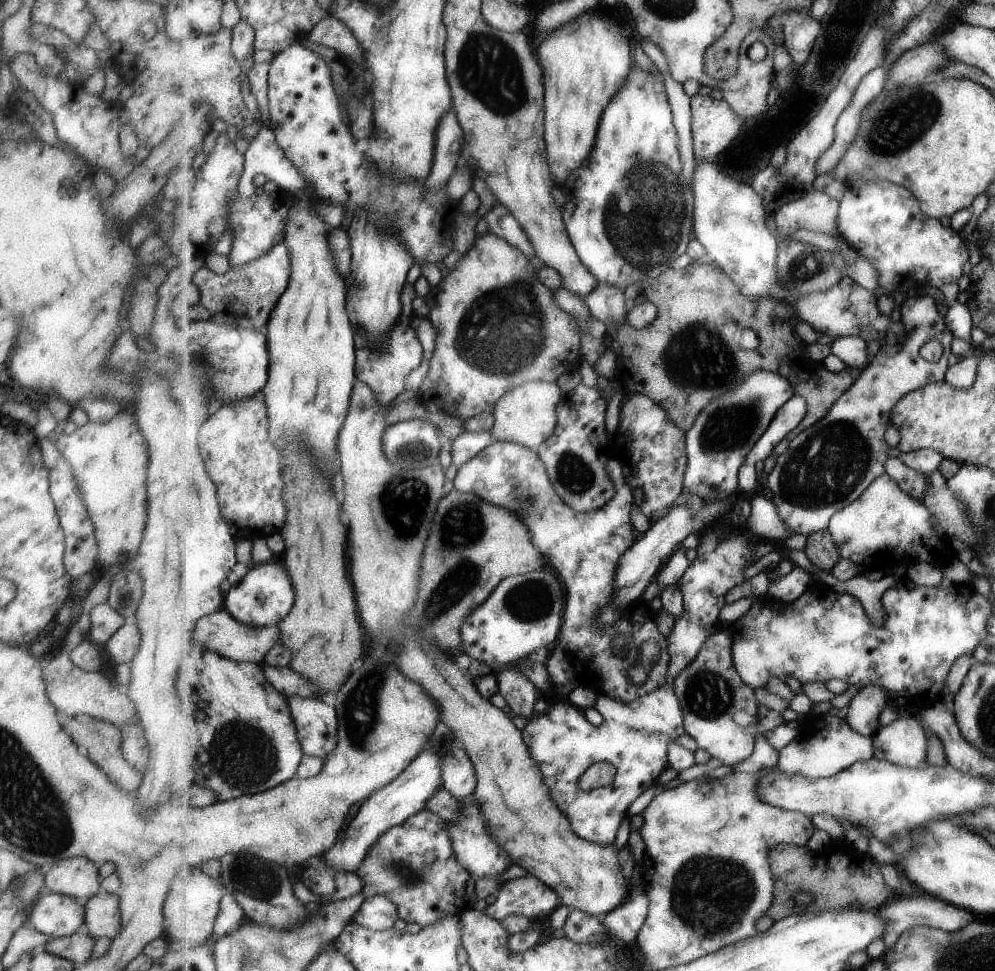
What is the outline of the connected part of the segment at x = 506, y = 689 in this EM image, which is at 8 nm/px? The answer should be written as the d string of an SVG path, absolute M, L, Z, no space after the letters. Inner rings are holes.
M516 665L495 672L498 678L498 692L517 716L531 719L535 714L538 686Z

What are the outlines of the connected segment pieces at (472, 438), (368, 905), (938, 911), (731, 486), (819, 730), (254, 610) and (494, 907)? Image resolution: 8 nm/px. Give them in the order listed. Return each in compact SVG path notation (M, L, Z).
M463 431L455 438L452 446L453 464L447 470L447 480L455 480L458 470L466 462L475 458L479 452L491 446L496 440L492 431L478 434L478 432Z
M375 895L365 899L353 920L374 931L384 931L393 929L398 918L398 906L391 899Z
M924 892L921 897L917 898L903 898L896 896L883 906L880 911L888 920L886 935L882 938L886 951L893 947L898 941L900 934L908 928L917 925L927 925L943 930L959 930L961 926L965 926L965 924L969 924L969 922L973 922L973 920L979 918L973 911L957 906L956 904L951 904L950 902L944 901L927 892Z
M759 371L743 380L742 384L729 394L712 400L700 415L695 424L686 433L688 448L688 469L684 476L686 493L696 494L707 501L726 501L740 495L740 468L744 466L749 452L756 446L757 441L768 431L777 411L796 394L795 384L782 374L773 371Z
M827 713L809 718L805 727L798 729L797 736L780 750L779 762L771 771L802 774L815 777L830 777L839 774L860 760L876 756L875 738L857 732L846 718L837 718Z
M282 559L254 564L245 578L239 584L232 585L224 597L225 610L242 623L256 627L278 625L287 618L295 603L296 589Z
M528 873L503 882L497 891L497 900L487 906L485 912L498 921L507 915L518 914L537 922L560 905L560 896L555 889Z

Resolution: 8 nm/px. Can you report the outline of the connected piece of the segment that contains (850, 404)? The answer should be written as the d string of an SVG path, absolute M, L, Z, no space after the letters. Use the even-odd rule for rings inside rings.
M928 295L909 298L903 304L903 314L907 314L903 322L909 330L904 339L897 344L882 345L873 360L862 370L857 382L832 406L828 415L796 436L789 442L786 451L777 456L769 474L769 488L773 490L773 501L780 515L793 529L793 534L807 537L814 532L827 529L836 512L859 499L875 480L885 474L885 462L889 460L890 448L885 442L885 432L893 425L892 414L896 404L911 391L923 388L931 382L946 380L945 374L951 366L949 356L955 354L952 350L955 337L945 324L943 313L943 306L936 298ZM933 338L939 338L945 346L943 358L936 363L925 360L920 353L921 347Z

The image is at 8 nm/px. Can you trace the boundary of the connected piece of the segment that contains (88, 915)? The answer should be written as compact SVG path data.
M107 891L102 894L95 893L82 903L84 924L94 940L100 936L112 939L121 929L118 895Z

